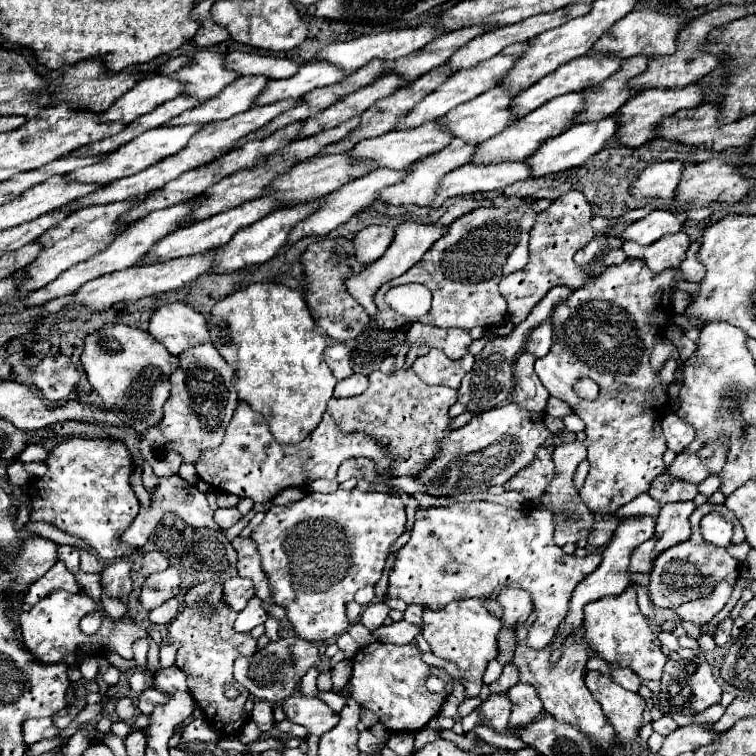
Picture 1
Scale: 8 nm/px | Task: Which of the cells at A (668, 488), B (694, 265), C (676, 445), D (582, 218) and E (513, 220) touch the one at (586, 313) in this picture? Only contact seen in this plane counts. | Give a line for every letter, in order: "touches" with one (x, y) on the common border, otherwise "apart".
A: touches (654, 478)
B: touches (682, 272)
C: touches (665, 441)
D: touches (583, 285)
E: apart

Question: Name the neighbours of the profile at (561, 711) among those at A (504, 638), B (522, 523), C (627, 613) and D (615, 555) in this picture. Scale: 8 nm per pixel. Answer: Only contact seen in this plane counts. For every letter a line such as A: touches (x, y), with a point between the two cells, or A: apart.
A: touches (516, 644)
B: touches (531, 645)
C: touches (586, 641)
D: touches (560, 645)

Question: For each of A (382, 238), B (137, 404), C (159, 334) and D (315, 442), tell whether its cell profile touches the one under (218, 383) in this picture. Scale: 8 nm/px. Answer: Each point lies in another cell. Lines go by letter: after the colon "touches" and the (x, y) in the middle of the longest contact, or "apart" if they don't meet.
A: apart
B: touches (169, 390)
C: touches (192, 346)
D: touches (222, 436)

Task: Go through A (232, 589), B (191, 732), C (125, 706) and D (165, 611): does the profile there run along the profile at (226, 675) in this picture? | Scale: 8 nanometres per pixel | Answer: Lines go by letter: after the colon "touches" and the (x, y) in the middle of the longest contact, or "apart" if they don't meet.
A: touches (225, 601)
B: touches (207, 721)
C: apart
D: touches (175, 617)

